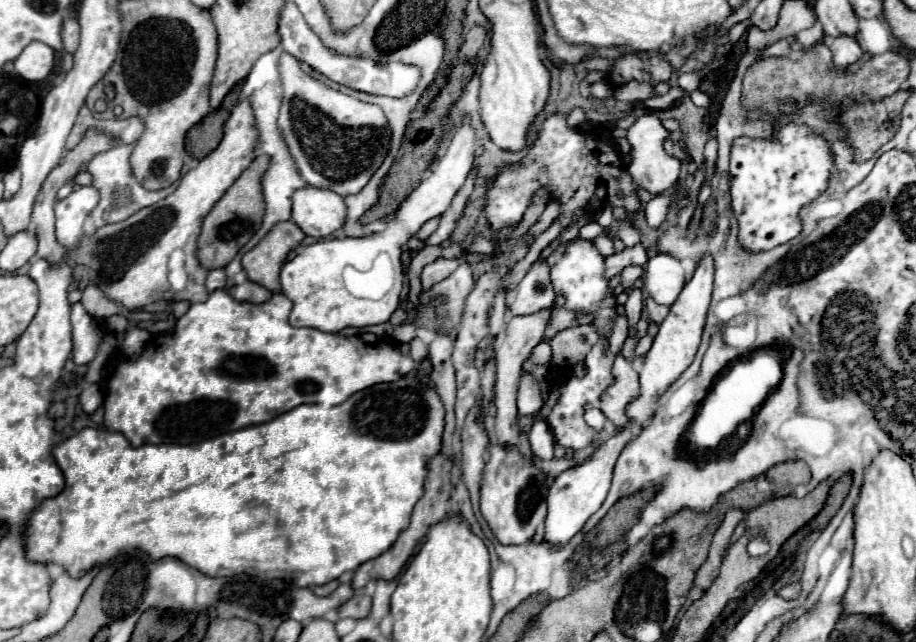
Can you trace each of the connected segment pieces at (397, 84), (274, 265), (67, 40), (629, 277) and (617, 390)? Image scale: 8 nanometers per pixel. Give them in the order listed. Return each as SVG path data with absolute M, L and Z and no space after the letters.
M286 2L286 6L282 8L282 18L280 18L280 46L296 56L298 60L310 64L314 70L318 70L320 74L324 74L326 78L348 86L352 90L360 90L366 94L374 94L374 96L390 96L390 98L406 98L410 96L410 92L414 92L414 88L418 86L422 68L418 68L416 64L402 64L402 62L390 62L390 64L374 64L374 60L370 58L362 58L362 56L344 56L334 52L332 48L324 46L324 42L318 38L316 32L312 32L312 28L306 24L304 16L300 14L300 10L296 8L296 4Z
M280 222L276 224L266 238L244 254L242 266L248 274L248 278L272 294L280 292L280 280L278 272L284 266L288 254L298 248L298 244L304 240L304 232L294 222Z
M68 16L68 18L64 20L64 26L62 26L64 52L74 54L76 48L78 48L78 42L80 42L80 26L78 26L78 22L76 22L74 16Z
M628 266L628 268L622 270L622 284L626 288L630 288L638 278L642 278L642 274L644 274L642 266Z
M618 354L612 366L612 374L614 384L602 394L598 408L618 430L622 430L630 422L626 416L626 404L638 398L638 370L622 354Z

